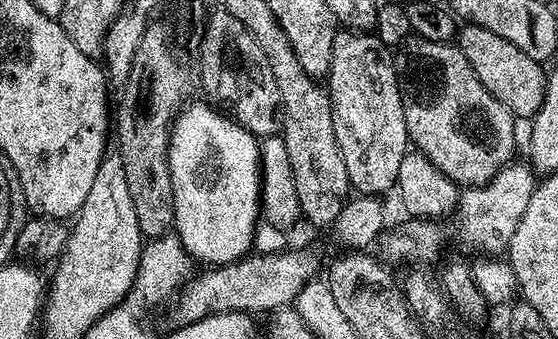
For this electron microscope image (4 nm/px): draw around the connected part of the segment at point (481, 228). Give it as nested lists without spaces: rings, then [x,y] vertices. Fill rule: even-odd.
[[[509,162],[509,164],[499,172],[495,178],[493,178],[488,184],[478,184],[475,186],[468,186],[461,191],[460,202],[456,206],[454,213],[455,219],[460,219],[460,240],[468,248],[473,248],[474,251],[480,252],[476,254],[483,254],[488,258],[500,258],[507,253],[508,247],[510,246],[510,238],[514,238],[514,230],[518,230],[518,222],[522,222],[522,214],[526,214],[526,206],[530,206],[530,198],[536,193],[536,185],[538,183],[537,173],[533,172],[531,164],[527,162]]]

